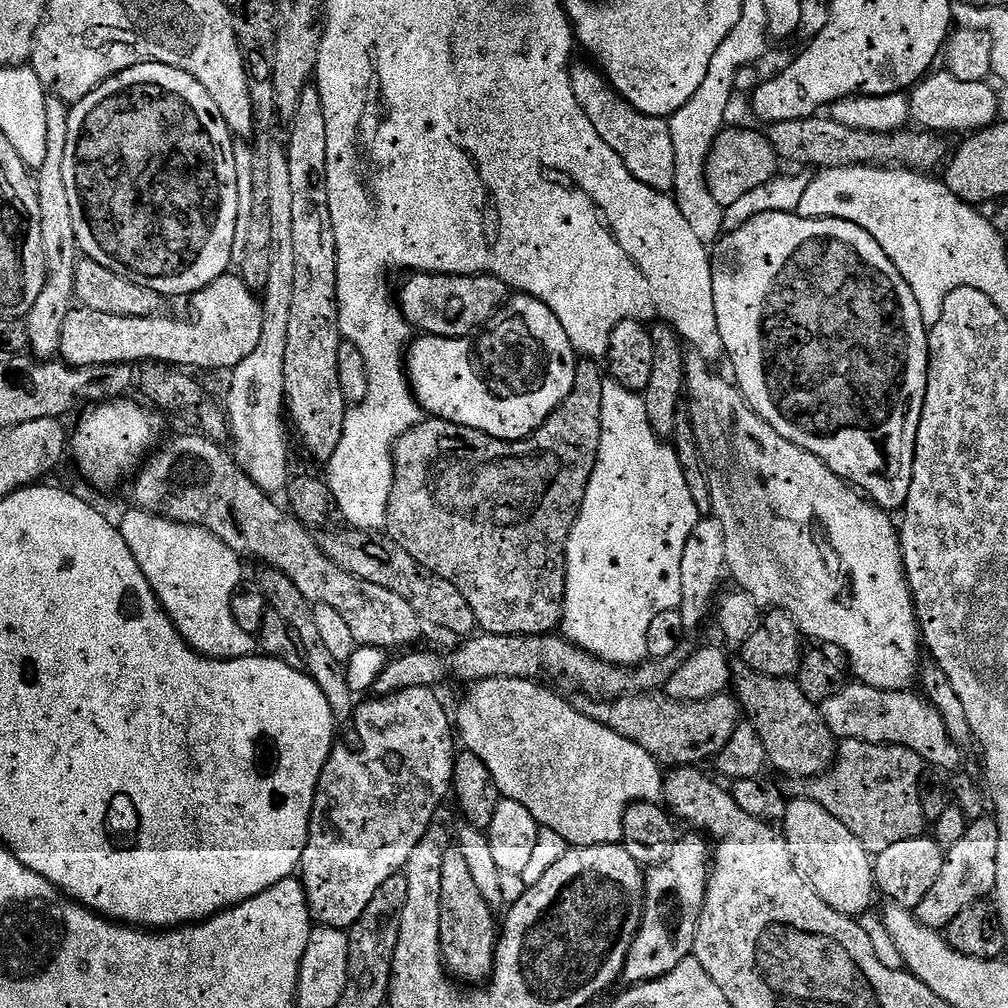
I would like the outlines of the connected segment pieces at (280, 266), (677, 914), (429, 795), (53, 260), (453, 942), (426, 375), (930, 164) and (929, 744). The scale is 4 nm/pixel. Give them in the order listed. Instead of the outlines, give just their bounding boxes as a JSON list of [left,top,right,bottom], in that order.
[[228,146,294,494],[622,835,710,986],[298,687,458,929],[26,95,82,362],[440,846,498,985],[406,294,578,440],[767,115,946,174],[819,682,962,773]]

